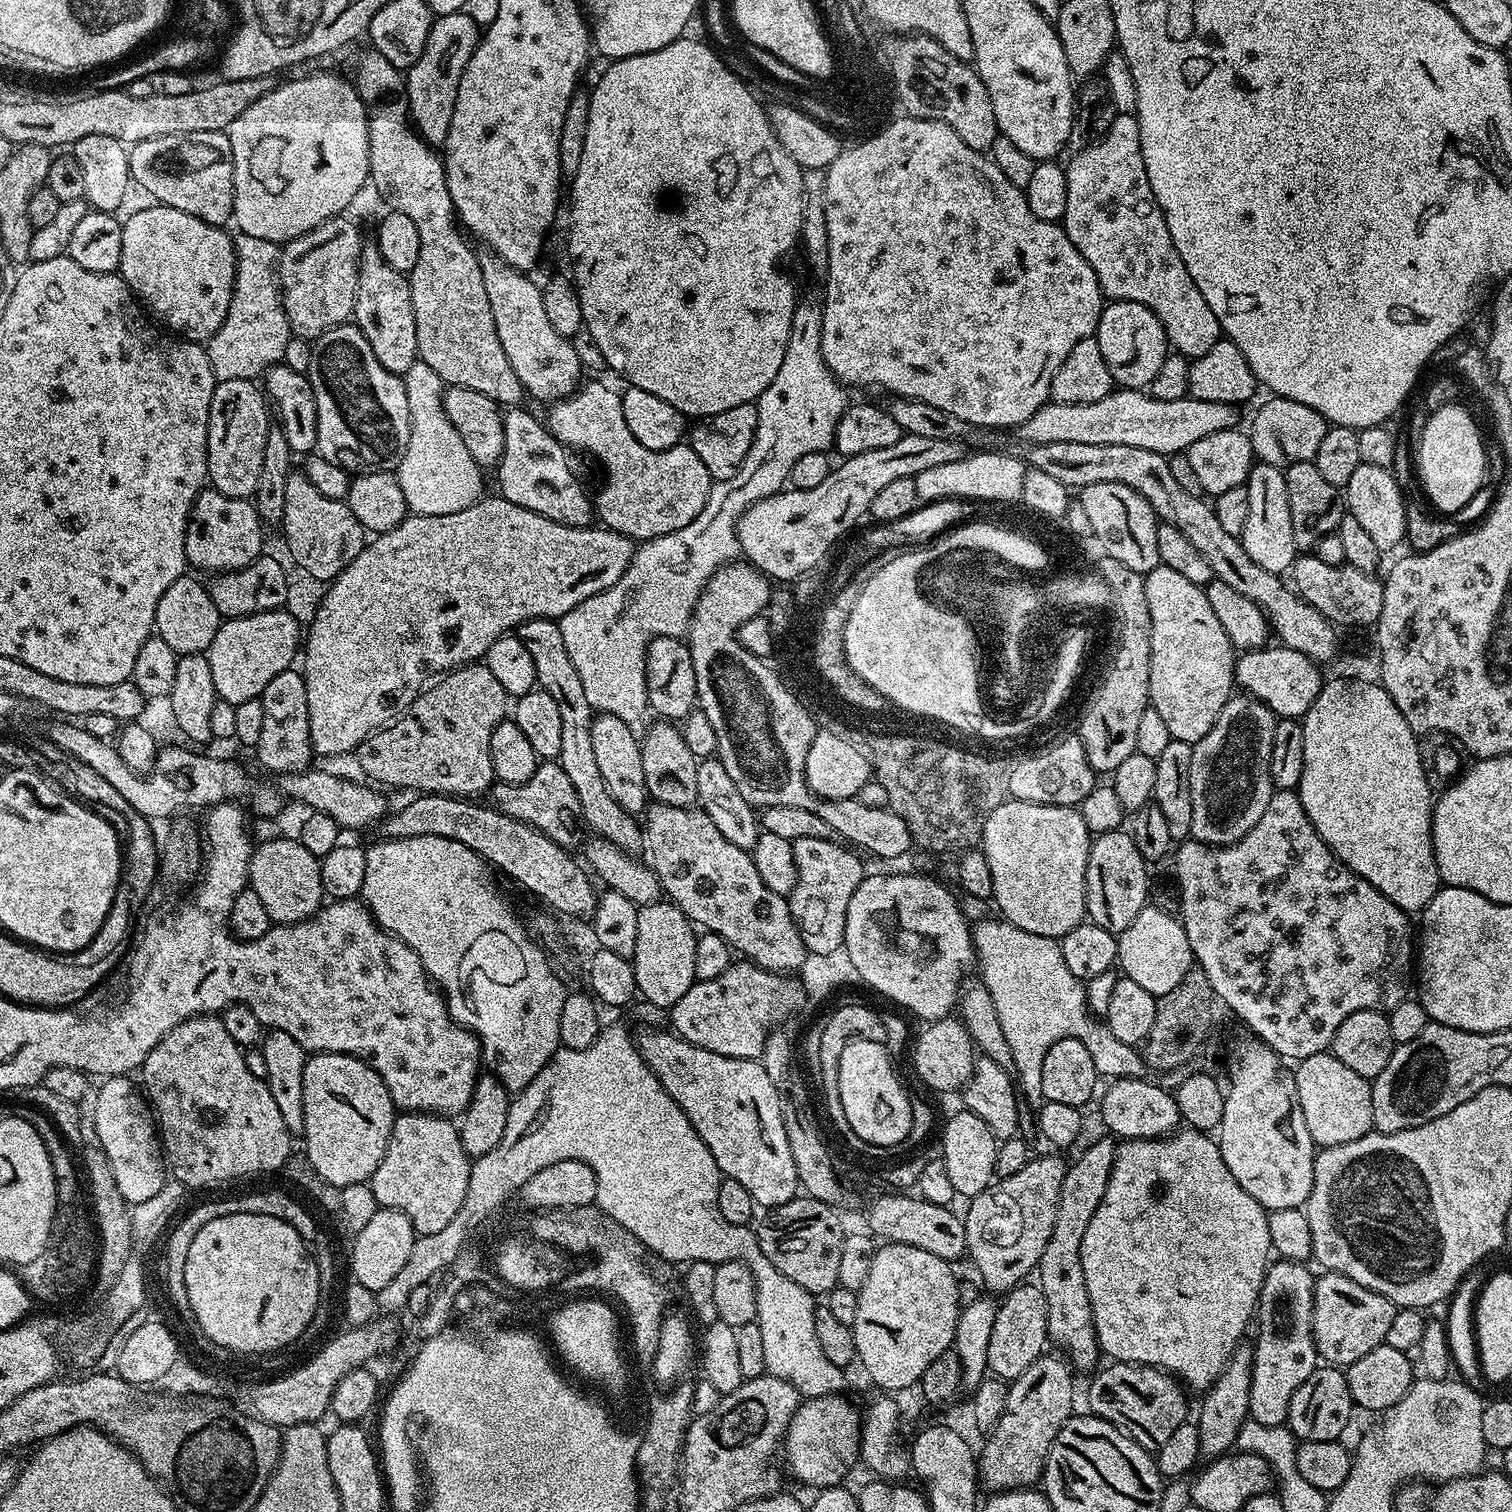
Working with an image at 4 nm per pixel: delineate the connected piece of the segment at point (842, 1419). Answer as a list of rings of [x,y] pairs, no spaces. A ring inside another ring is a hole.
[[[837,1394],[835,1396],[814,1396],[808,1399],[805,1399],[803,1403],[801,1403],[800,1408],[794,1414],[794,1418],[790,1422],[790,1426],[788,1427],[787,1432],[784,1434],[784,1442],[782,1445],[782,1460],[788,1463],[788,1468],[793,1472],[794,1475],[797,1476],[798,1479],[801,1480],[804,1484],[809,1484],[812,1487],[812,1490],[819,1490],[821,1488],[834,1488],[837,1487],[841,1483],[840,1480],[844,1475],[847,1474],[848,1471],[851,1470],[855,1464],[858,1464],[858,1461],[861,1459],[860,1455],[860,1438],[862,1435],[862,1412],[855,1408],[854,1405],[851,1404],[850,1401],[847,1400],[847,1395]]]

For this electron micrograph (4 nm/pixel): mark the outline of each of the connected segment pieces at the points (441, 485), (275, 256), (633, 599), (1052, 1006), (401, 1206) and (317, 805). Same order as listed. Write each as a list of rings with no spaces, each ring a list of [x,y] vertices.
[[[417,358],[403,374],[406,386],[406,402],[410,406],[410,442],[406,446],[406,454],[402,458],[398,475],[402,494],[406,494],[409,513],[418,516],[441,516],[442,514],[458,514],[458,510],[466,510],[481,499],[484,488],[484,476],[479,464],[470,458],[470,450],[462,443],[458,430],[454,430],[454,422],[450,422],[448,412],[444,408],[445,382]]]
[[[243,234],[237,235],[234,243],[236,277],[232,301],[222,326],[206,344],[210,366],[218,382],[233,381],[237,378],[255,381],[263,377],[272,365],[283,361],[286,342],[294,335],[286,318],[284,298],[278,279],[281,245],[275,240]]]
[[[819,299],[808,300],[805,304],[804,301],[797,303],[794,318],[790,322],[790,338],[786,342],[786,358],[782,358],[782,366],[778,366],[774,382],[770,382],[760,399],[755,401],[758,426],[754,442],[750,442],[750,454],[742,458],[738,474],[734,474],[734,478],[729,480],[713,483],[706,498],[706,506],[702,506],[702,514],[698,514],[698,518],[694,518],[690,526],[682,526],[682,530],[674,530],[670,534],[643,541],[633,554],[626,574],[622,574],[622,578],[618,578],[618,582],[614,582],[610,590],[602,590],[586,598],[586,602],[578,602],[574,610],[560,617],[558,623],[562,630],[562,642],[566,642],[566,651],[570,654],[570,662],[574,662],[574,670],[578,670],[578,678],[582,678],[586,702],[590,702],[590,706],[597,713],[622,718],[622,722],[631,725],[643,718],[644,712],[649,711],[646,658],[650,642],[659,636],[683,637],[687,633],[688,623],[692,621],[692,611],[704,592],[708,579],[718,569],[733,563],[741,555],[736,537],[736,524],[740,516],[758,501],[781,491],[798,458],[803,458],[805,454],[828,452],[833,447],[836,427],[846,407],[846,388],[822,358],[823,317],[824,310]]]
[[[981,919],[972,928],[972,946],[976,950],[978,968],[980,964],[980,972],[984,975],[982,984],[993,998],[1002,1033],[1009,1043],[1010,1053],[1013,1054],[1013,1069],[1018,1079],[1019,1091],[1024,1093],[1031,1088],[1033,1091],[1034,1086],[1039,1085],[1046,1050],[1050,1050],[1050,1046],[1054,1046],[1054,1042],[1062,1038],[1078,1038],[1083,1042],[1086,1050],[1090,1050],[1090,1058],[1094,1058],[1094,1066],[1101,1077],[1108,1076],[1107,1078],[1112,1080],[1121,1080],[1127,1076],[1147,1077],[1150,1069],[1143,1055],[1133,1045],[1118,1042],[1118,1038],[1110,1034],[1107,1023],[1098,1022],[1097,1017],[1089,1011],[1085,981],[1074,978],[1074,974],[1070,974],[1070,969],[1062,958],[1059,943],[1050,936],[1030,934],[1030,930],[1022,930],[1006,919],[995,919]]]
[[[404,1112],[396,1117],[386,1154],[382,1162],[378,1162],[378,1170],[374,1170],[370,1183],[379,1207],[393,1208],[406,1214],[417,1236],[429,1236],[438,1234],[438,1230],[443,1230],[450,1223],[450,1218],[458,1214],[462,1198],[466,1198],[471,1169],[470,1157],[466,1150],[462,1150],[459,1127],[451,1119],[434,1116],[431,1112]]]
[[[315,768],[304,769],[301,772],[279,773],[274,780],[278,792],[287,799],[294,799],[311,811],[326,814],[334,818],[337,825],[348,830],[362,830],[374,824],[379,825],[387,815],[389,806],[379,789],[360,784]]]

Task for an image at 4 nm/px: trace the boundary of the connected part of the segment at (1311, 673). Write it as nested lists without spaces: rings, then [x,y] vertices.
[[[1265,646],[1255,650],[1244,650],[1236,661],[1236,684],[1247,695],[1260,700],[1280,718],[1303,718],[1310,710],[1314,698],[1318,698],[1322,687],[1321,665],[1293,648]]]

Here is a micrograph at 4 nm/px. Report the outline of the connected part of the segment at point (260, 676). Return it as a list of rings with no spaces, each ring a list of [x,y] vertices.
[[[284,608],[225,619],[206,653],[217,697],[234,705],[257,699],[266,690],[270,678],[293,667],[292,659],[295,656],[297,659],[301,648],[302,624]]]

